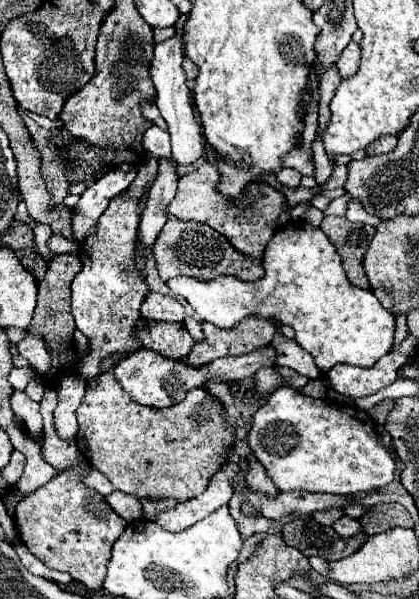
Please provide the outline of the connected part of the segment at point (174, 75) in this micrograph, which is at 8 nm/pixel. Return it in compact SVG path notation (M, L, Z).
M174 34L166 42L156 44L154 48L154 58L150 66L150 76L156 86L156 106L166 120L168 134L172 138L172 164L176 166L188 166L196 164L198 158L204 156L204 146L202 146L202 132L200 124L194 118L194 110L190 104L190 88L186 86L186 76L182 70L182 60L184 60L184 36Z

